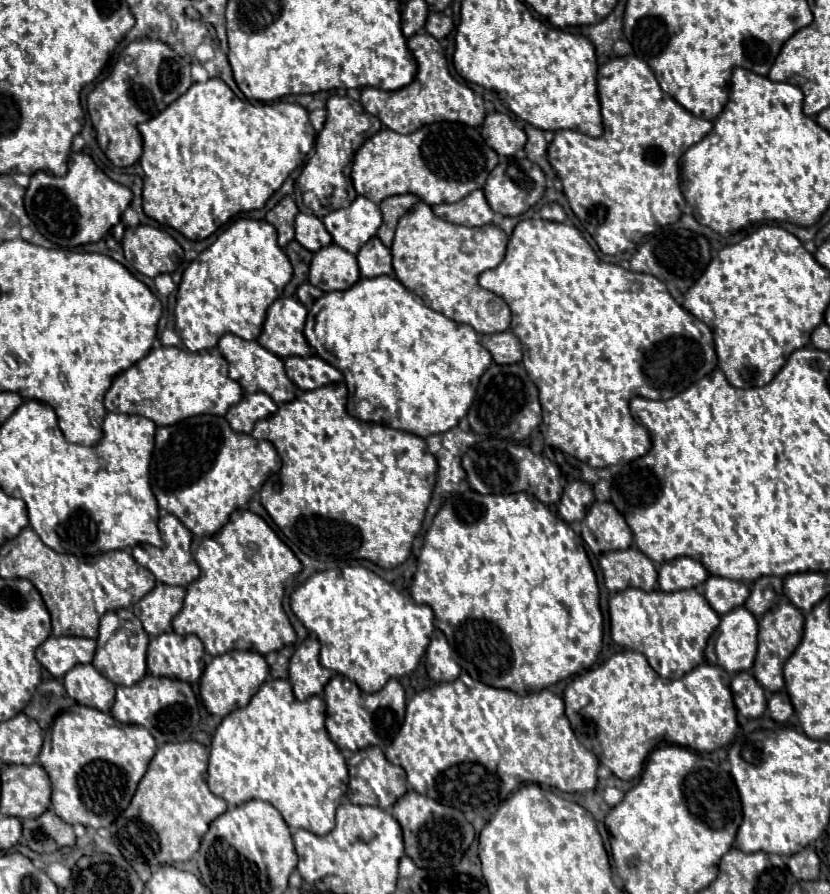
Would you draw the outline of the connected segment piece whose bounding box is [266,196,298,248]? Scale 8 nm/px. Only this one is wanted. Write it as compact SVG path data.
M284 196L268 214L266 220L278 230L278 244L284 248L294 238L294 218L298 214L298 206L294 196Z

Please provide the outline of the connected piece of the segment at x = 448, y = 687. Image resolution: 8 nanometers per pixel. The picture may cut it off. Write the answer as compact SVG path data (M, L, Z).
M462 672L458 680L422 690L408 702L404 724L384 754L388 762L406 770L408 784L418 794L426 794L432 800L462 812L476 810L492 814L512 790L526 782L558 788L562 792L584 792L596 786L598 758L576 740L564 714L562 698L548 688L518 696L512 690L500 690L484 683L482 692L481 683L479 689L474 686L476 682Z

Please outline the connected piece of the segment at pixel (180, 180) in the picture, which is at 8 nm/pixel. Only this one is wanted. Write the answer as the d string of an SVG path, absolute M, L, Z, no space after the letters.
M210 78L204 84L192 84L188 88L188 92L184 92L178 100L174 100L164 112L160 112L158 116L150 118L148 122L142 122L138 126L142 140L144 140L144 152L140 158L142 170L144 170L144 212L146 216L154 218L156 222L170 226L174 230L178 230L180 234L184 234L190 240L204 240L210 234L214 234L222 224L226 224L230 218L238 216L240 212L248 212L248 210L258 210L266 204L266 200L282 186L282 182L288 178L288 174L300 166L302 158L314 148L314 138L316 138L316 130L312 128L310 120L308 120L308 112L306 108L302 108L300 104L292 104L292 102L262 102L258 106L250 104L250 102L242 102L220 78Z

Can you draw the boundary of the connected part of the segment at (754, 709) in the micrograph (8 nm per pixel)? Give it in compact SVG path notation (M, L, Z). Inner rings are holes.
M738 672L730 684L736 710L746 718L758 718L766 708L764 688L750 672Z

